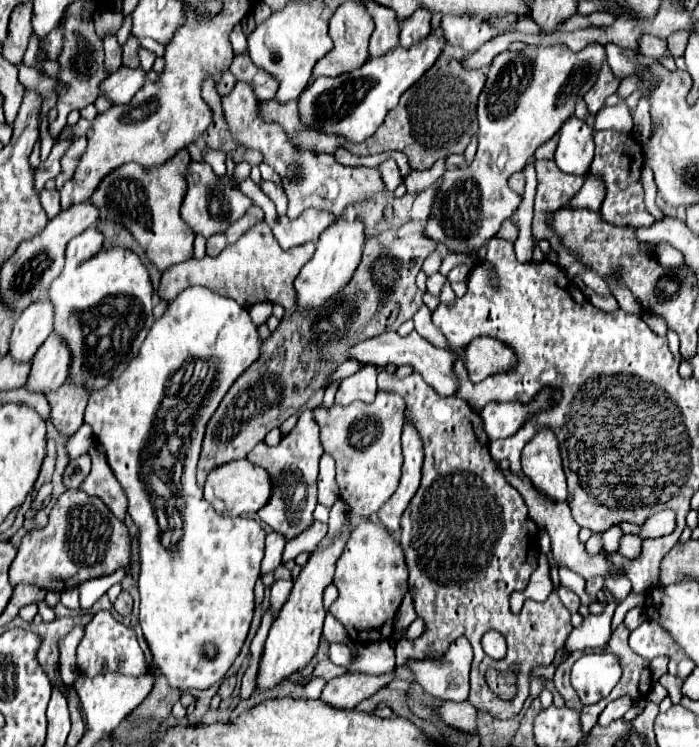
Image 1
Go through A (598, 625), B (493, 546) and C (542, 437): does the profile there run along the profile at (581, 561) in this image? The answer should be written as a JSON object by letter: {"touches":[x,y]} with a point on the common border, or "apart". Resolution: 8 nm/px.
{"A":"apart","B":{"touches":[523,499]},"C":{"touches":[542,493]}}

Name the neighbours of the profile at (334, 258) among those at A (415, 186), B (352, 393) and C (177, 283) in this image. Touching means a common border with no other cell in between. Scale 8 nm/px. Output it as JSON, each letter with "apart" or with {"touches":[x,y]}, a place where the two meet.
{"A":"apart","B":"apart","C":{"touches":[297,274]}}

